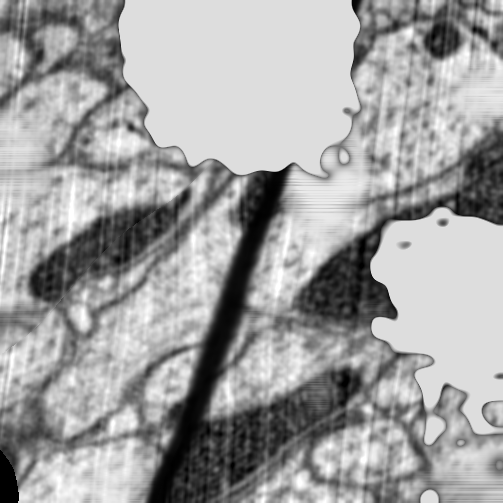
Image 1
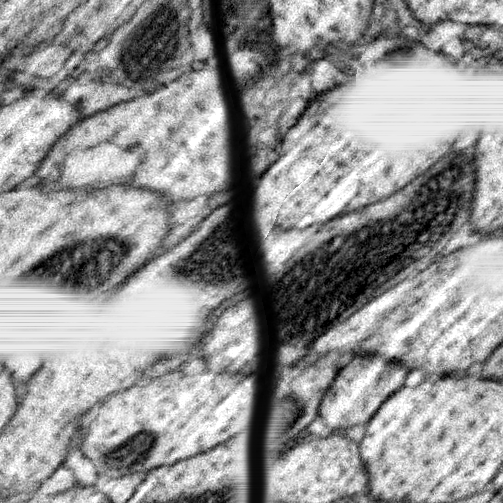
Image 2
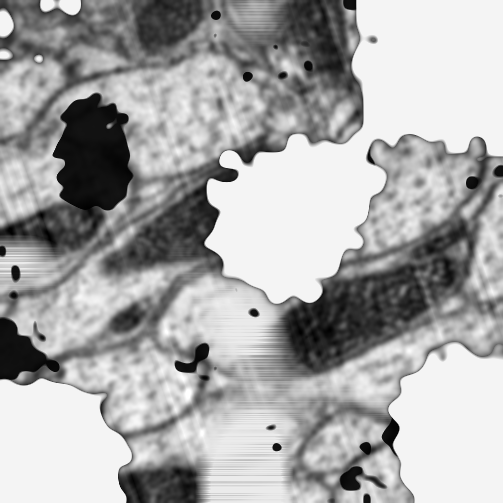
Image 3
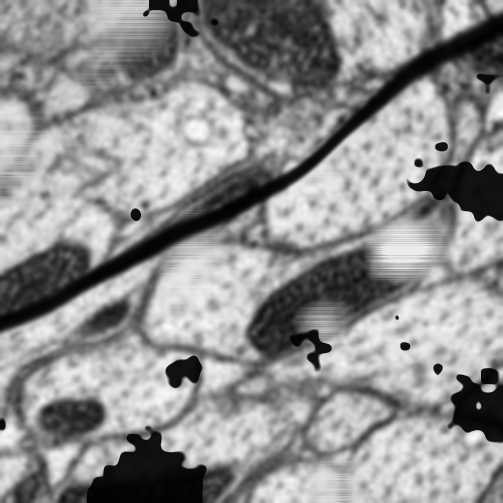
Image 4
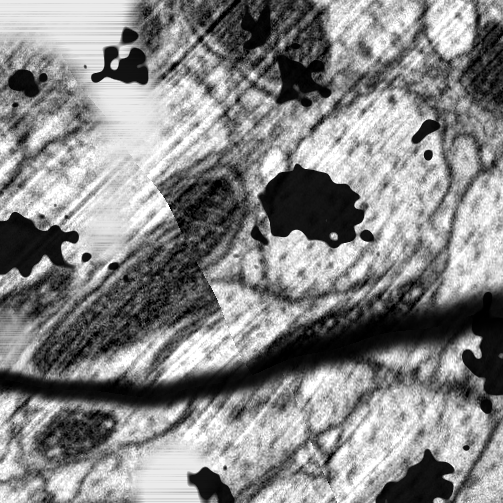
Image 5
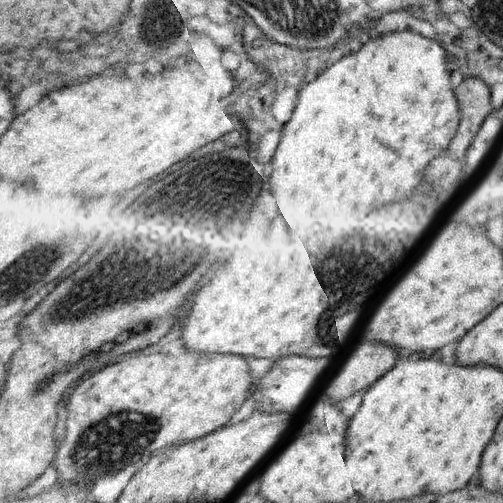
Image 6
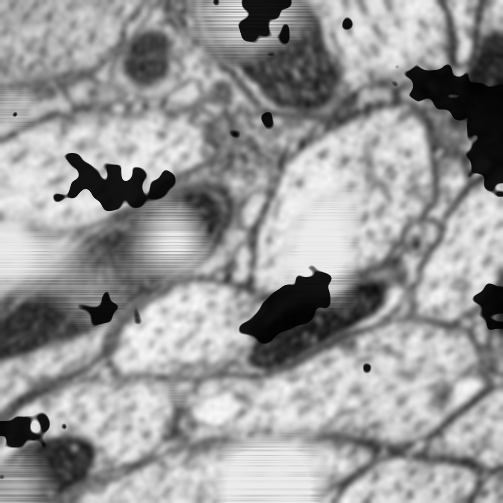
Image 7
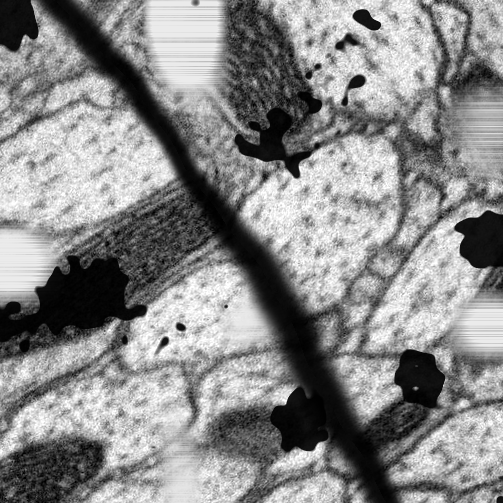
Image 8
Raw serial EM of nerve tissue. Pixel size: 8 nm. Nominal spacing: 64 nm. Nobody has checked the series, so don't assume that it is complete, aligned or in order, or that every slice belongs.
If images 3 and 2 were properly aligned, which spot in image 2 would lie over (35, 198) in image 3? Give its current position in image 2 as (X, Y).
(37, 249)

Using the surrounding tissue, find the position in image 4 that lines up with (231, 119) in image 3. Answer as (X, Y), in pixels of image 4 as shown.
(222, 134)

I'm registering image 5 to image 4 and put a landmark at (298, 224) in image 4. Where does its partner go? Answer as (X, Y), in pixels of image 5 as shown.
(303, 259)

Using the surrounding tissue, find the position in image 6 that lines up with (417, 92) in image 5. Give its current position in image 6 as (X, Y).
(428, 25)

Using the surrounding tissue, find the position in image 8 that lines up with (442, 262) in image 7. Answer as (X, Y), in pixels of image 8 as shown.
(413, 280)

